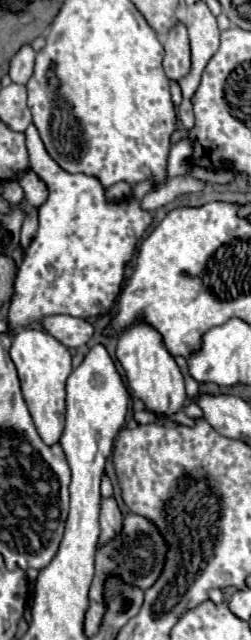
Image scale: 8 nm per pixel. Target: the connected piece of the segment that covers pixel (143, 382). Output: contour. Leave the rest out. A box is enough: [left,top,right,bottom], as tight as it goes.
[117,318,185,414]

